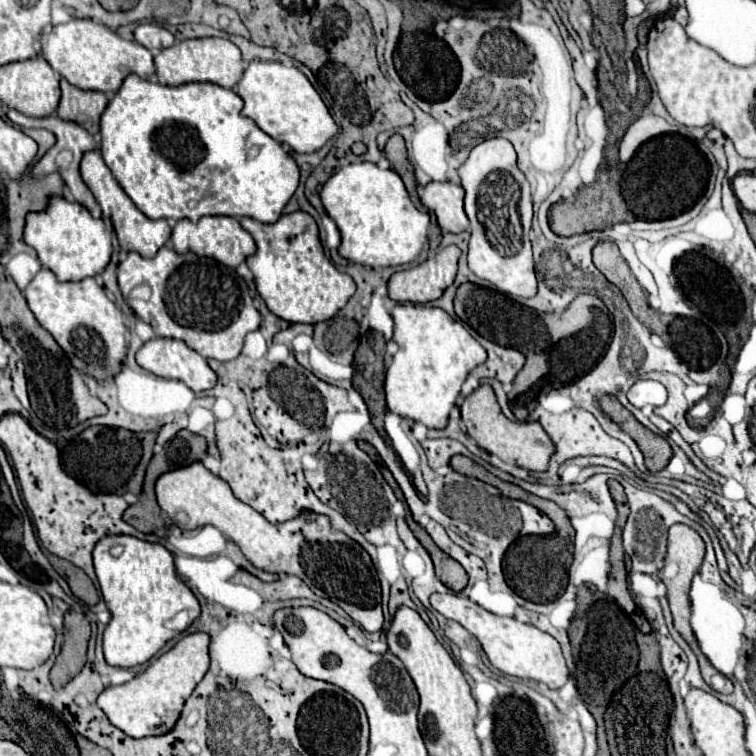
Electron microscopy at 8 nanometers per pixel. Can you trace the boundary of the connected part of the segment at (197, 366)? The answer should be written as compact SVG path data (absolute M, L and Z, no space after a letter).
M154 338L150 342L146 342L138 354L136 354L136 360L138 364L156 374L156 376L162 376L162 378L174 378L174 380L180 380L184 382L188 388L192 388L194 392L202 392L202 390L210 390L216 386L218 382L218 376L216 372L208 366L206 358L200 356L198 352L194 352L192 348L188 348L184 342L180 340L174 340L174 338Z

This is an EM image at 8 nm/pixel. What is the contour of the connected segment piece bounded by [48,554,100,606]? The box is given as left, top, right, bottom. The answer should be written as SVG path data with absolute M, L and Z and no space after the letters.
M48 554L48 560L50 560L50 564L54 566L54 570L56 570L60 576L64 576L64 578L68 580L70 590L72 590L72 594L74 594L76 598L80 598L80 600L86 602L88 606L98 604L100 598L98 598L96 586L94 586L92 580L84 574L84 570L80 570L80 568L74 566L72 562L62 560L62 558L54 556L54 554Z

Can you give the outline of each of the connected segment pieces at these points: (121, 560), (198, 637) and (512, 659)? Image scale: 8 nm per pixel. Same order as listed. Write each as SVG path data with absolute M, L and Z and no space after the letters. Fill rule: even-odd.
M106 536L94 548L94 568L96 568L104 602L112 614L112 620L108 622L104 630L104 658L110 666L132 668L132 666L148 662L170 638L184 632L200 616L198 598L178 578L176 568L174 568L174 558L162 544L150 544L134 536ZM116 544L122 546L124 550L120 556L114 558L110 554L110 548Z
M204 632L184 636L170 652L156 658L142 674L138 674L130 682L106 688L98 696L98 706L104 710L108 720L130 738L160 736L170 732L180 718L186 698L208 672L208 644L210 636Z
M454 592L432 594L430 604L442 616L446 616L450 620L456 620L468 632L472 632L480 640L490 664L494 668L498 668L500 672L516 676L516 678L524 678L524 680L544 682L548 688L560 688L560 686L566 684L568 668L566 668L562 650L560 650L560 644L550 634L538 630L532 624L518 622L516 618L496 616L496 614L480 608L478 604L474 604L466 596L460 596L460 594L454 594Z

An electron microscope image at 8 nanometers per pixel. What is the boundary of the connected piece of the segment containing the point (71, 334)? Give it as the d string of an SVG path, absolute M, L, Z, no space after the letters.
M42 268L24 290L24 296L40 326L52 334L76 370L86 372L96 380L112 380L120 372L128 352L128 328L124 314L114 302L108 300L104 288L94 278L84 278L80 282L58 282L48 268Z

